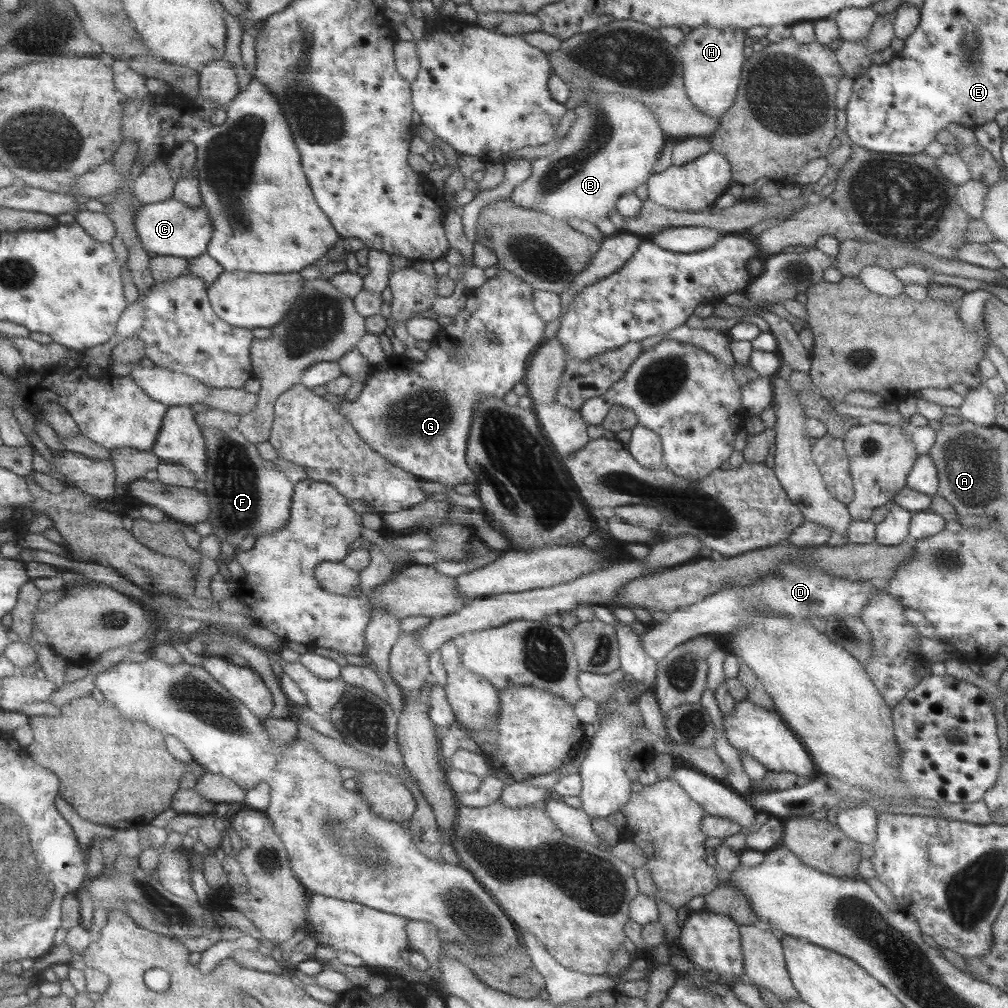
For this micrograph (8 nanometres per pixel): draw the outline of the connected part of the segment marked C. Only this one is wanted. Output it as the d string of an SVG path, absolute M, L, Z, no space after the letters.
M175 196L163 202L144 205L136 216L136 227L143 247L153 256L179 256L188 260L208 253L215 231L209 209L191 208Z

